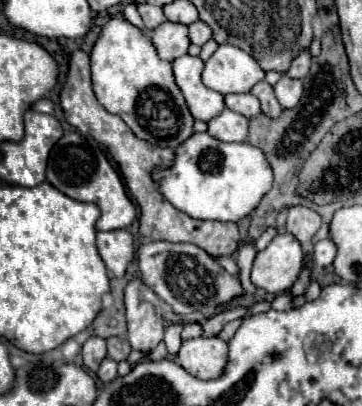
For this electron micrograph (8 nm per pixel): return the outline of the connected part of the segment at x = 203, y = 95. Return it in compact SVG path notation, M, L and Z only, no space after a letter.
M182 55L172 61L172 67L174 67L176 85L180 87L184 99L186 99L186 105L188 105L194 119L210 121L214 115L218 115L218 111L222 111L226 107L224 95L208 89L202 83L200 75L202 75L204 61L200 57Z

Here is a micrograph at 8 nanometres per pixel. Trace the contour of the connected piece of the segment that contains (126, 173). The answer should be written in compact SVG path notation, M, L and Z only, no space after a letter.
M74 51L70 55L70 65L66 73L66 81L60 91L60 107L64 111L66 121L71 124L81 135L92 135L100 145L108 149L108 154L117 163L118 171L130 191L132 199L140 207L140 233L148 241L172 241L172 243L194 243L212 257L232 255L238 247L238 225L236 223L222 223L222 221L198 221L188 217L186 213L174 209L154 187L152 169L156 165L168 167L174 159L174 151L168 147L158 147L138 139L130 127L118 117L108 113L92 91L90 81L90 57L86 51Z

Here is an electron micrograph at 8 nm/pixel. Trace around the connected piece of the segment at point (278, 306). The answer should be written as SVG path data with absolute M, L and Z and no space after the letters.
M286 291L286 293L276 295L276 299L272 301L272 307L274 307L276 311L286 311L286 309L290 309L290 307L292 307L292 293Z

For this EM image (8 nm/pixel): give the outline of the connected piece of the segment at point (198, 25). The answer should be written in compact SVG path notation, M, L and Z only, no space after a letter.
M194 21L188 25L188 37L194 45L204 45L206 41L212 39L212 31L210 31L210 27L206 27L206 23Z

